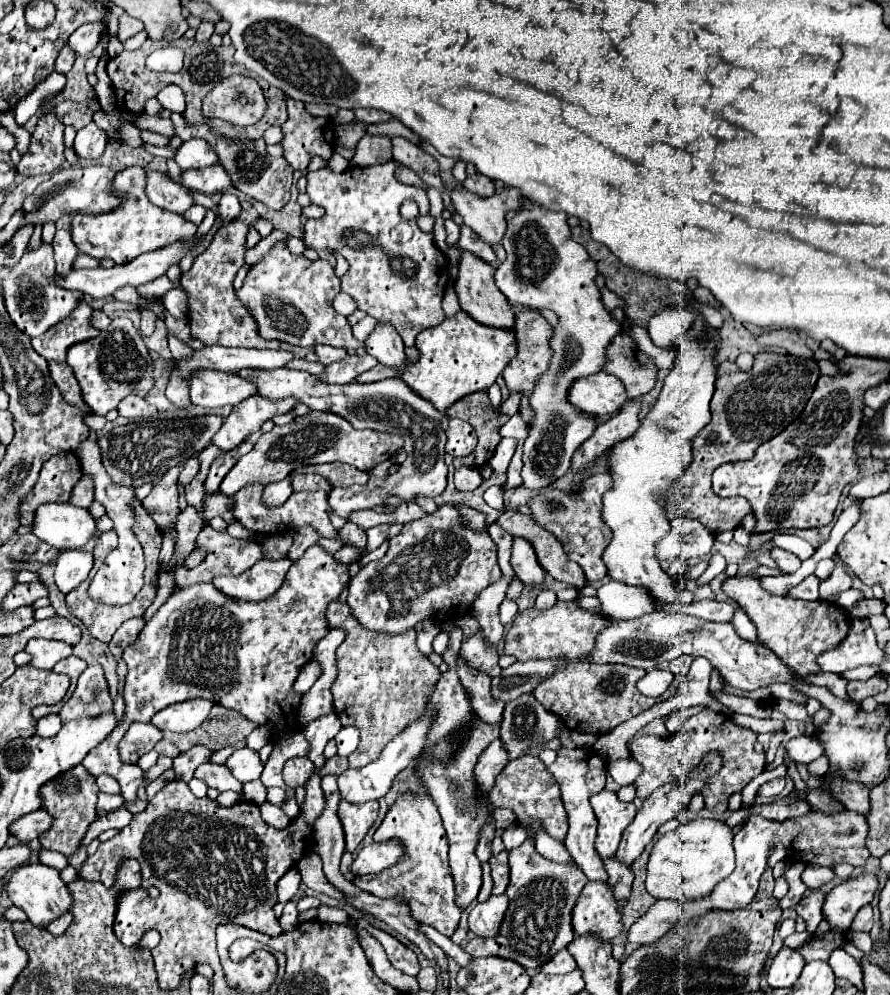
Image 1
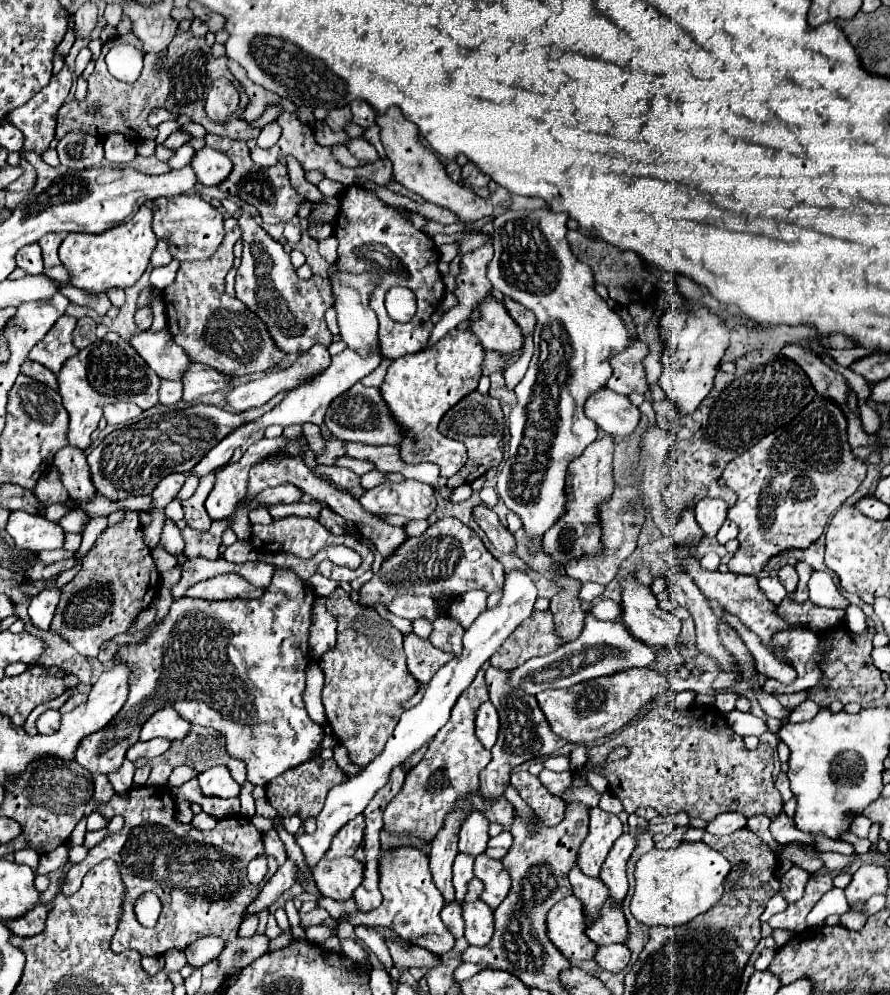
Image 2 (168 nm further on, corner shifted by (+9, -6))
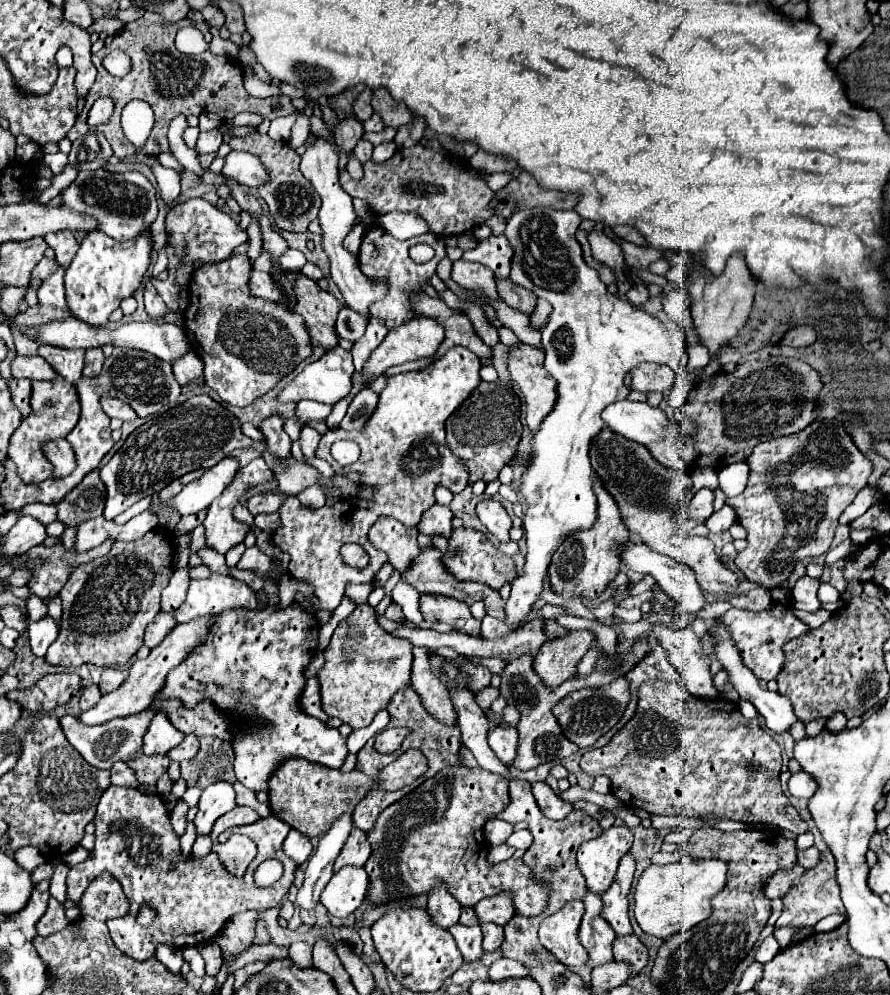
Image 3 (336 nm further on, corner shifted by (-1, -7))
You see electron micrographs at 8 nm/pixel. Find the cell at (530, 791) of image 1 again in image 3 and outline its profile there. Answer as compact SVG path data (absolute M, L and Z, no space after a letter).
M534 782L532 794L534 794L540 810L552 820L564 820L564 816L568 816L572 812L572 804L562 800L546 782Z

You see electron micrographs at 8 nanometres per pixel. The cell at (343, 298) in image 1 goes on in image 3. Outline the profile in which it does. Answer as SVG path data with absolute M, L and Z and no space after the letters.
M342 308L338 312L338 320L336 320L336 332L340 338L356 342L358 338L362 338L364 330L366 330L368 320L364 320L364 316L360 316L358 312L352 312L350 308Z

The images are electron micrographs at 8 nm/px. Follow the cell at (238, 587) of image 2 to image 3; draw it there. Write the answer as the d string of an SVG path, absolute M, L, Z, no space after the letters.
M212 574L206 580L192 580L186 602L174 612L178 622L190 622L206 614L218 614L228 608L258 608L256 592L242 580L224 574Z

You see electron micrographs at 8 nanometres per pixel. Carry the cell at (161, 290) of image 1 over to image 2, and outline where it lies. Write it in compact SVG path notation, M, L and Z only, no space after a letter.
M236 219L224 221L226 237L218 251L206 261L184 261L176 281L164 289L168 329L174 335L174 341L190 355L194 363L204 363L224 375L242 377L256 371L272 369L286 355L270 339L266 325L254 311L250 311L240 299L230 297L224 291L224 277L232 269L234 255L232 247L240 239L240 229Z

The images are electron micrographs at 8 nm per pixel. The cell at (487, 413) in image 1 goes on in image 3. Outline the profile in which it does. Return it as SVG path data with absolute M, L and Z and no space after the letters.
M500 380L492 384L482 382L446 422L446 442L450 450L460 456L460 460L464 460L464 464L470 468L470 484L474 484L476 480L496 480L502 466L510 464L510 460L516 456L520 436L520 400Z

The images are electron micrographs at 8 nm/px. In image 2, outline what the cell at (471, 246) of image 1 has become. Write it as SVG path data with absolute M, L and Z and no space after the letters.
M492 243L482 245L480 249L468 253L460 261L460 275L456 277L456 297L458 305L444 313L444 317L434 325L430 341L426 347L432 347L436 341L440 341L448 331L452 331L458 323L468 321L470 311L490 293L490 281L486 279L486 267L494 255Z

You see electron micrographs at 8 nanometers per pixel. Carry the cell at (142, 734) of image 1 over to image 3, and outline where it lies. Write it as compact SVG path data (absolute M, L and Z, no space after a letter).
M186 734L186 738L182 740L182 744L178 744L176 748L172 748L166 756L170 760L176 760L176 762L182 762L182 760L190 760L192 756L196 756L198 752L198 738L194 734Z

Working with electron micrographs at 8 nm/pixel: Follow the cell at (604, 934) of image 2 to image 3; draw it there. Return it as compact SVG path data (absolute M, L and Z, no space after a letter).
M628 934L624 938L614 940L614 958L630 962L634 966L634 974L638 974L648 962L648 950L636 938L636 934Z

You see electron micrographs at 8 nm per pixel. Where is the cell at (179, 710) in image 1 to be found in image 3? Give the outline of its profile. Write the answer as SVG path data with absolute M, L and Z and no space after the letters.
M158 712L152 718L152 724L148 726L148 732L144 734L144 746L142 752L152 756L152 754L166 754L170 748L180 744L184 740L184 734L174 728L174 724L168 720L166 712Z

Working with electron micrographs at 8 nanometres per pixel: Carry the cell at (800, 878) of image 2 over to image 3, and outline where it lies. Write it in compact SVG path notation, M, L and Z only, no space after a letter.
M796 866L792 868L792 872L776 872L776 876L772 876L772 880L768 880L766 888L764 888L764 894L768 898L782 898L790 892L790 888L794 886L794 882L804 876L806 868L802 866Z

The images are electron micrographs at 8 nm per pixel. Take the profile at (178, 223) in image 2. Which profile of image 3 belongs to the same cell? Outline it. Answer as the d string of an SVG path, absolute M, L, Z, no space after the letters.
M188 198L176 202L166 214L166 238L170 250L176 254L178 260L192 260L192 262L222 262L226 260L236 246L248 240L248 234L242 232L226 212L216 208L212 202L204 198Z

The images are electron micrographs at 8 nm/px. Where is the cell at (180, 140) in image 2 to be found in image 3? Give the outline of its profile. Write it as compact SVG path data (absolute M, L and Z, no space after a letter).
M210 130L210 132L200 132L198 142L196 142L196 152L208 154L208 152L216 152L222 144L222 134L218 130Z

